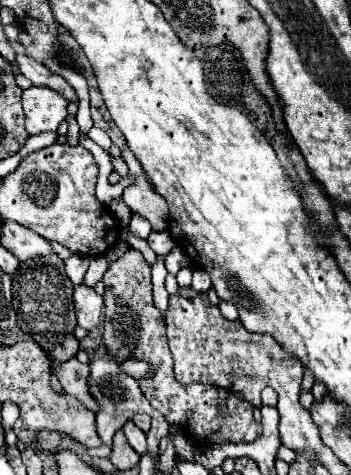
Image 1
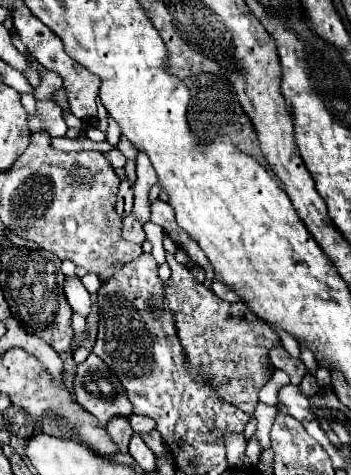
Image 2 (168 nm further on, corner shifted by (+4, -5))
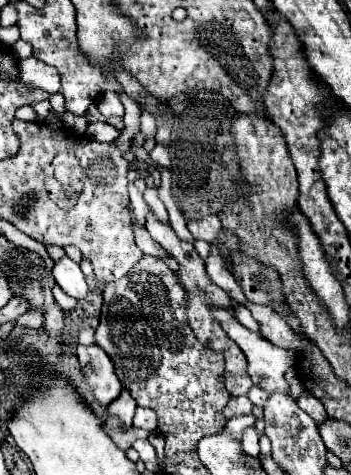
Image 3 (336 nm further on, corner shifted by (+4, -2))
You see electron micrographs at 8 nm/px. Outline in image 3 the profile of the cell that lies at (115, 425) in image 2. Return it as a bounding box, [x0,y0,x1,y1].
[108,390,136,428]

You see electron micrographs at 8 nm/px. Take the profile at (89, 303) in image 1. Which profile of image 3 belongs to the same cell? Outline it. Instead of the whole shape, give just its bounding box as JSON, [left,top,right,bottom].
[52,256,88,300]

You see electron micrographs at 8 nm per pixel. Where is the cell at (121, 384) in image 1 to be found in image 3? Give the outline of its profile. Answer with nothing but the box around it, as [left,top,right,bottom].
[78,346,122,406]

